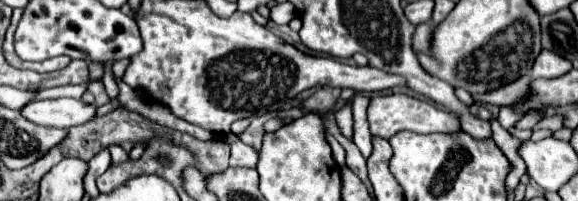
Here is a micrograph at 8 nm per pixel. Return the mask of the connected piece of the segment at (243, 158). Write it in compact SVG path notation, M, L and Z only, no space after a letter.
M228 133L224 141L230 145L230 167L256 167L258 163L258 151L250 145L244 145L234 133Z

